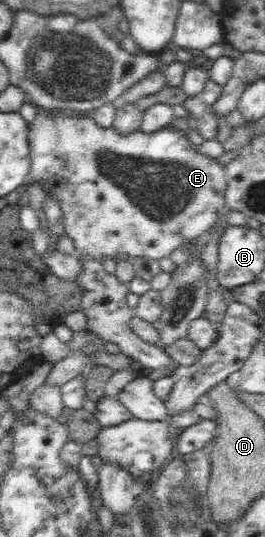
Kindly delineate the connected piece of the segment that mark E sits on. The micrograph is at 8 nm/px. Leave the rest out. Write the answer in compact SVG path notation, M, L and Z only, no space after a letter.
M39 109L33 121L28 123L29 136L28 143L30 148L30 174L28 180L38 182L46 189L47 194L59 201L61 212L63 212L63 221L65 224L64 236L73 239L74 253L80 257L93 257L97 261L105 261L107 257L112 258L115 263L121 260L131 261L135 256L146 256L150 259L160 260L167 258L175 251L185 245L187 241L195 241L200 236L204 236L212 227L216 225L217 218L226 210L226 188L227 179L225 165L216 158L207 154L199 153L198 149L192 148L181 131L169 124L155 132L143 132L137 130L122 136L111 126L103 128L90 114L76 116L66 111L45 111Z

